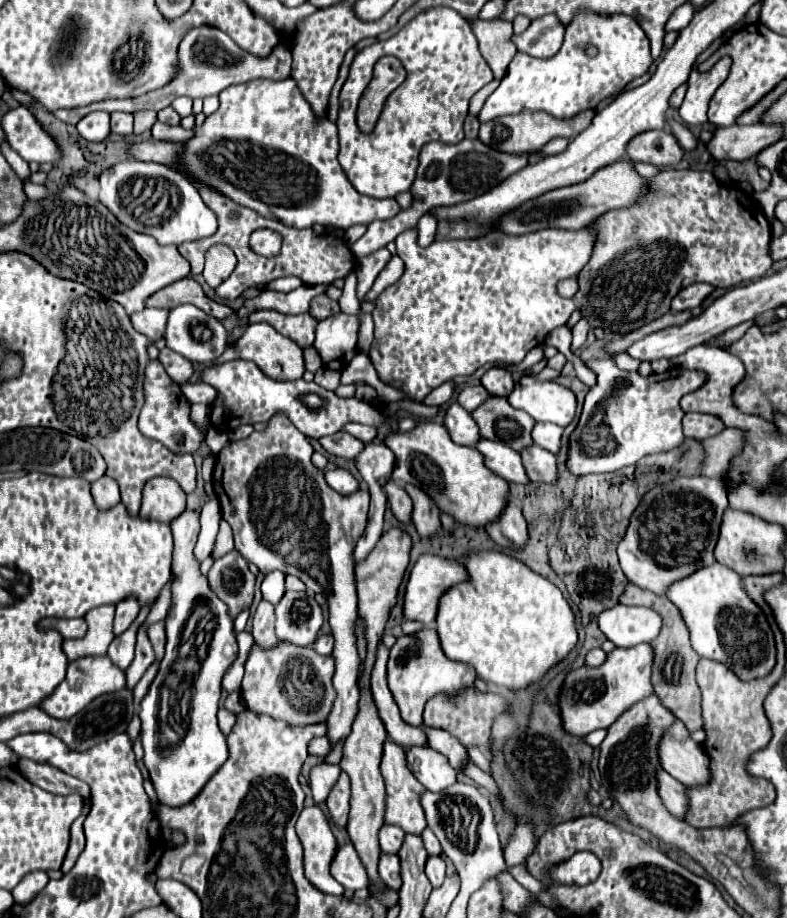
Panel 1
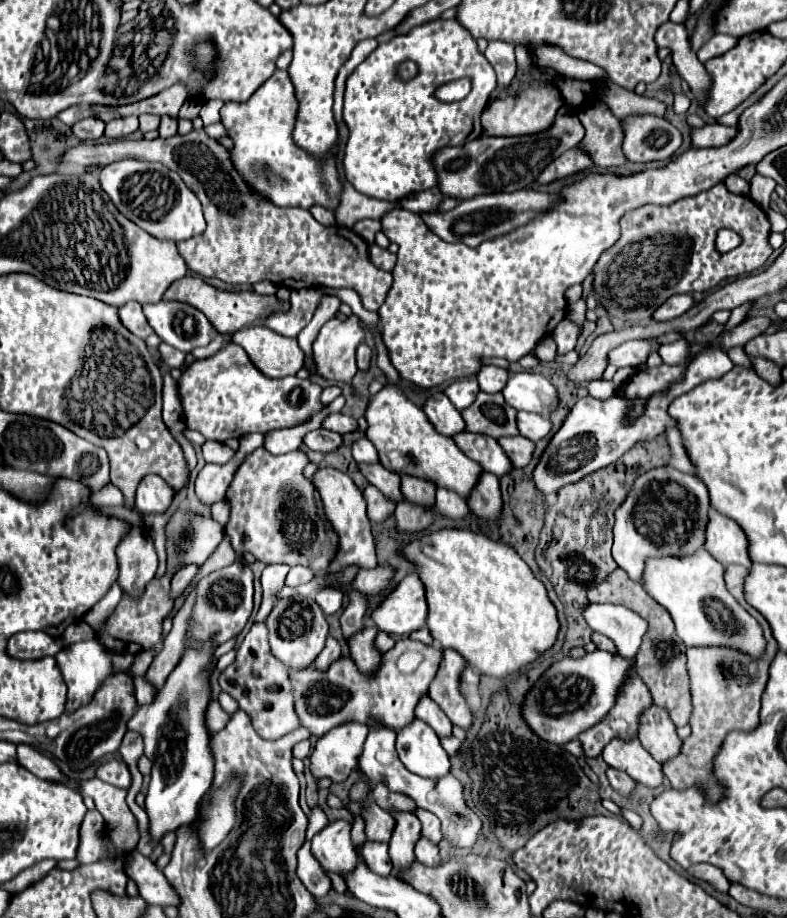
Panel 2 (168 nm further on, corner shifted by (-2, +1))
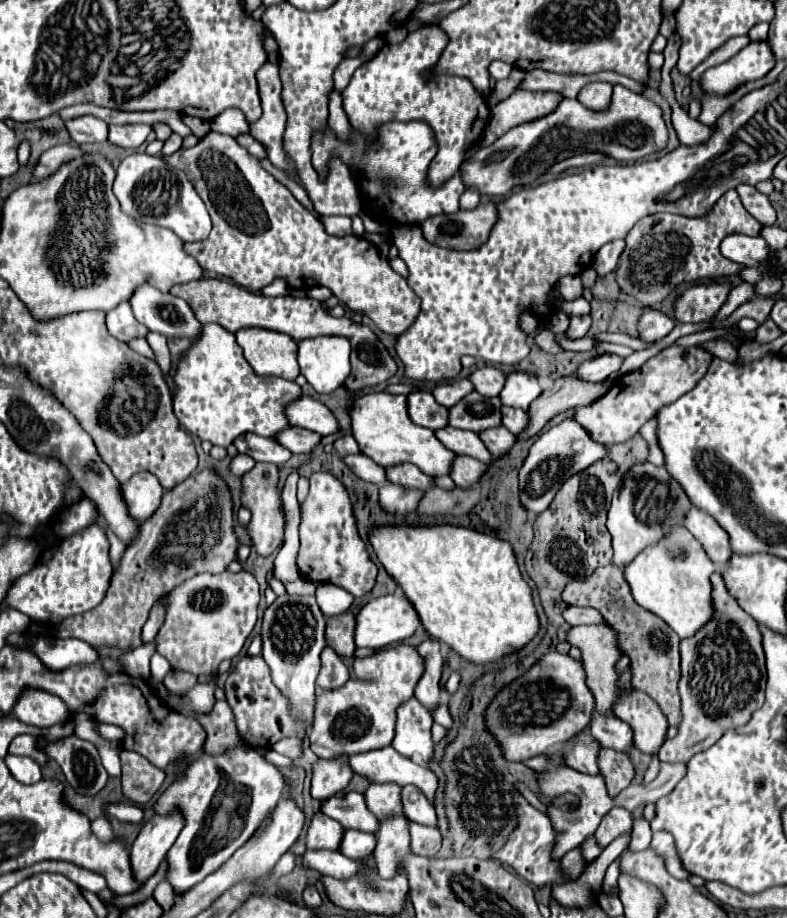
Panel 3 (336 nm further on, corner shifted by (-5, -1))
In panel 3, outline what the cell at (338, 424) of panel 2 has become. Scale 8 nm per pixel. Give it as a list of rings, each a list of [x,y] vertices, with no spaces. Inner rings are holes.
[[[302,395],[300,399],[288,403],[284,413],[286,413],[288,425],[304,427],[304,429],[314,431],[322,437],[338,431],[336,417],[328,411],[328,407],[312,397],[308,397],[308,395]]]

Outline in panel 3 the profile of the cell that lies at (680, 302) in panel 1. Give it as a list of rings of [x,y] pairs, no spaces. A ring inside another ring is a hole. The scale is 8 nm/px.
[[[648,309],[646,313],[642,313],[642,317],[638,319],[638,333],[640,339],[646,343],[656,343],[658,339],[666,337],[672,329],[674,329],[674,319],[670,315],[664,315],[660,311],[652,311]]]

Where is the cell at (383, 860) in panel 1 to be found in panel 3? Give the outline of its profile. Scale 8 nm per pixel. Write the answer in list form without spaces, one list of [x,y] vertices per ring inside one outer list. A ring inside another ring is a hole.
[[[344,829],[340,847],[342,847],[340,853],[358,861],[358,859],[374,853],[374,835],[362,833],[362,831],[356,831],[356,829]]]

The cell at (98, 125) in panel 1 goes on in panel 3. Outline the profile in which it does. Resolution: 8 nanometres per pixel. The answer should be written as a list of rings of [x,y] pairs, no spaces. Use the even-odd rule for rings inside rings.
[[[76,117],[66,121],[66,129],[74,143],[86,145],[86,143],[98,143],[106,141],[108,125],[98,117]]]

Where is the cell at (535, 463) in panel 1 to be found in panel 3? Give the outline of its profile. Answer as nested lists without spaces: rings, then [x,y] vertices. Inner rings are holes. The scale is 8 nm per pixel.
[[[498,425],[498,427],[492,427],[492,429],[484,429],[478,433],[478,437],[482,439],[482,443],[486,445],[486,449],[492,453],[494,459],[500,459],[504,457],[516,443],[516,437],[514,433],[510,433],[506,427]]]

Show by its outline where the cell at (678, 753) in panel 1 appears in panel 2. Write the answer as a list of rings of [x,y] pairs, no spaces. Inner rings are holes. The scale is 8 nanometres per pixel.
[[[655,705],[641,717],[639,741],[659,763],[677,757],[683,745],[683,739],[677,735],[677,727],[667,711]]]

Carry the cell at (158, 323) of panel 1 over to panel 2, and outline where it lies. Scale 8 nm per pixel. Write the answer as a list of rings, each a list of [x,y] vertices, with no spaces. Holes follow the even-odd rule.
[[[135,301],[127,303],[125,307],[121,307],[121,309],[119,309],[119,317],[121,317],[121,323],[125,323],[125,327],[127,327],[133,335],[137,335],[137,337],[141,337],[141,339],[147,339],[147,337],[153,333],[153,327],[149,325],[149,321],[147,321],[147,317],[145,317],[143,307],[141,307],[139,303],[135,303]]]

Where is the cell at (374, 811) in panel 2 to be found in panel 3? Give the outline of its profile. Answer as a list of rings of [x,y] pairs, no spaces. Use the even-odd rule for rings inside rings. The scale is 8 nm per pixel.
[[[342,791],[330,797],[322,803],[320,811],[336,819],[346,829],[358,829],[366,833],[374,833],[374,829],[378,829],[378,819],[366,809],[364,795],[358,791]]]

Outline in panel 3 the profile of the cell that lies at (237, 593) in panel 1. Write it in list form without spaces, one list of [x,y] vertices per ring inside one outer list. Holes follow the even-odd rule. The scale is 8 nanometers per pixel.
[[[226,571],[218,575],[200,573],[198,577],[186,579],[182,585],[174,587],[160,601],[166,607],[166,617],[156,637],[156,653],[166,657],[172,669],[186,671],[200,677],[200,675],[214,673],[224,659],[234,659],[242,651],[248,635],[256,625],[256,607],[260,601],[260,593],[258,593],[258,581],[248,571],[240,571],[240,573]]]

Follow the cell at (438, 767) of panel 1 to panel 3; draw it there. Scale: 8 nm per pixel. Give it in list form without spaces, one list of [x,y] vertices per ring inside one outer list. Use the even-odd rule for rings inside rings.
[[[410,697],[396,709],[396,737],[392,747],[416,763],[428,763],[434,755],[430,727],[432,717],[428,709],[416,697]]]

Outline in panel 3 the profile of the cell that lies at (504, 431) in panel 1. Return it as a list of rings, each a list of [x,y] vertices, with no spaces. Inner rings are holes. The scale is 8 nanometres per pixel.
[[[472,391],[448,409],[448,417],[450,427],[468,429],[474,433],[496,427],[500,425],[500,399],[482,397],[480,393]]]

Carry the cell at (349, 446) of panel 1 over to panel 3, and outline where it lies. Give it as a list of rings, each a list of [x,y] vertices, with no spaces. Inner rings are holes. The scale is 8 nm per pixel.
[[[286,427],[278,433],[274,433],[274,441],[284,445],[292,453],[310,453],[314,449],[314,445],[318,445],[320,439],[322,437],[318,437],[318,433],[310,433],[306,429],[298,429],[298,427]]]

